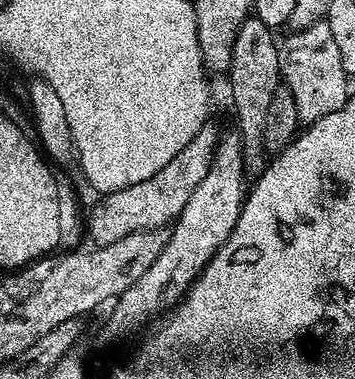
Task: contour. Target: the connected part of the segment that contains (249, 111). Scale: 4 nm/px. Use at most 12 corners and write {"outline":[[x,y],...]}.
{"outline":[[246,18],[228,71],[244,169],[262,174],[282,77],[275,31]]}

